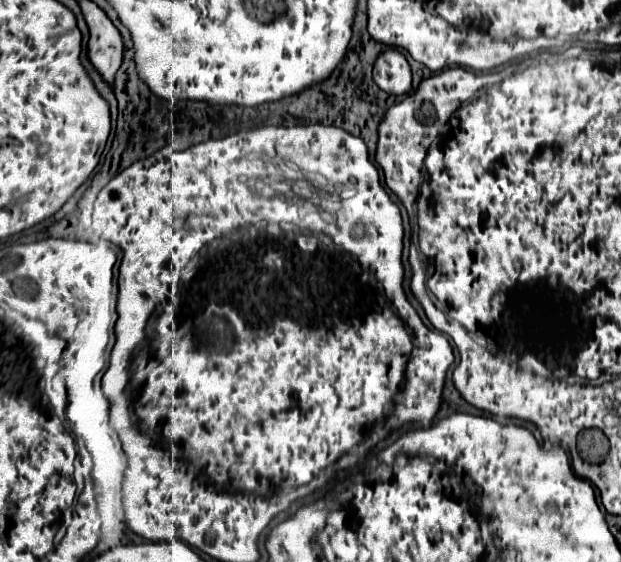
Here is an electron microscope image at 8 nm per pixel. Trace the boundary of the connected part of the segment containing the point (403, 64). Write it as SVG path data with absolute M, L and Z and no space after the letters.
M388 49L376 57L372 79L382 91L390 95L406 95L412 91L410 65L398 49Z

